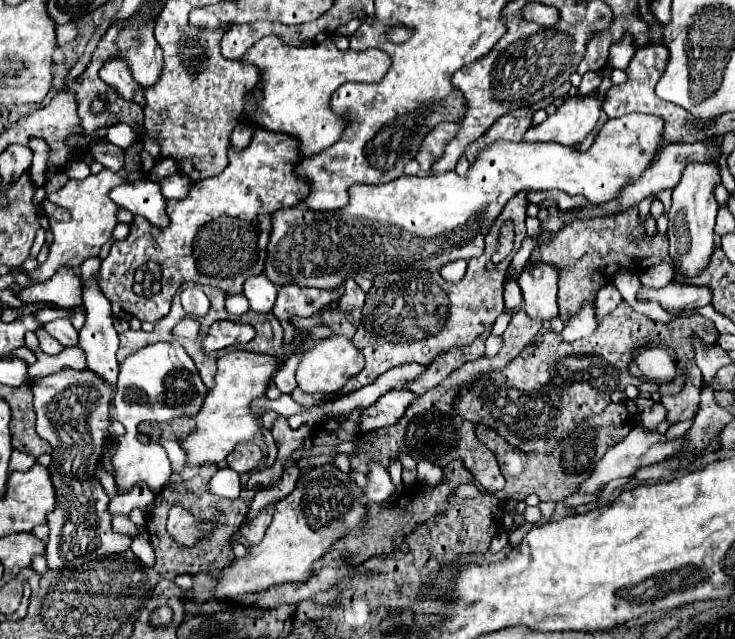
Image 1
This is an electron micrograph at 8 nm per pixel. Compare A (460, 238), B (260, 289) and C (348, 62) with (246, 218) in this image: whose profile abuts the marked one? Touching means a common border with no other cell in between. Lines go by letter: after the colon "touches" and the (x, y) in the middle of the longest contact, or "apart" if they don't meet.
A: touches (271, 229)
B: touches (250, 277)
C: touches (284, 133)

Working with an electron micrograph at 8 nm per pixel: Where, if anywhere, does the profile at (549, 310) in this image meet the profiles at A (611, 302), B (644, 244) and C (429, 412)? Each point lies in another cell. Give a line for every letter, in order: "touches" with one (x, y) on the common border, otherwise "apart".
A: apart
B: touches (556, 280)
C: touches (529, 316)

